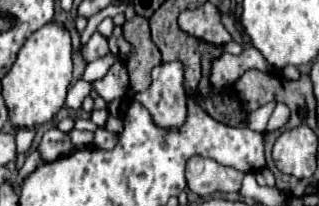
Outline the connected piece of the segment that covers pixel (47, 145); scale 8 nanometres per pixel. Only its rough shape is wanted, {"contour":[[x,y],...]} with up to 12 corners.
{"contour":[[57,128],[43,134],[39,152],[43,162],[51,162],[75,146]]}

